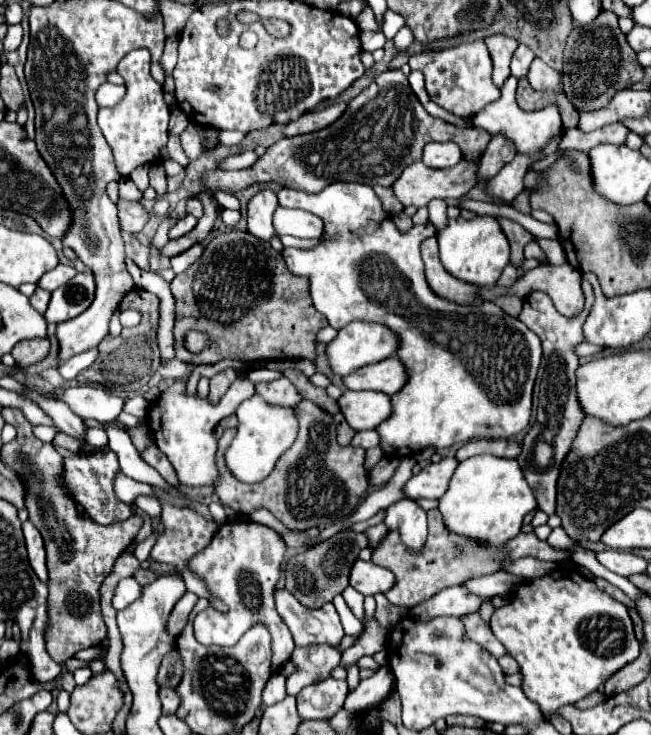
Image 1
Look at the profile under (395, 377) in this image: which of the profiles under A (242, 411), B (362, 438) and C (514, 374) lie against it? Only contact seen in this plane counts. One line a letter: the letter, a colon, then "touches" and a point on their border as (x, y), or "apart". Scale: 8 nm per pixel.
A: apart
B: apart
C: touches (404, 372)

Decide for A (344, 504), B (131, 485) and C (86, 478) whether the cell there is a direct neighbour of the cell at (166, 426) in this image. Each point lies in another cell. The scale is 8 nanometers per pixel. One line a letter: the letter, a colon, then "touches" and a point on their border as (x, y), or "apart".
A: touches (216, 464)
B: apart
C: apart

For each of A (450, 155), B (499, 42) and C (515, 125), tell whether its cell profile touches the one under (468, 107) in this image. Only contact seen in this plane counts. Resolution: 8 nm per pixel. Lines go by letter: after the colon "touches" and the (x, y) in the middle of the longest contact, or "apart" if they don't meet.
A: apart
B: touches (491, 64)
C: touches (488, 104)

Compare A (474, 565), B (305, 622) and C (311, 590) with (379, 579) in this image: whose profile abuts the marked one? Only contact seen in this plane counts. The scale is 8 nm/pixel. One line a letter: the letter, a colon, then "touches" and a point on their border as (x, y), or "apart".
A: touches (390, 570)
B: apart
C: touches (350, 571)

